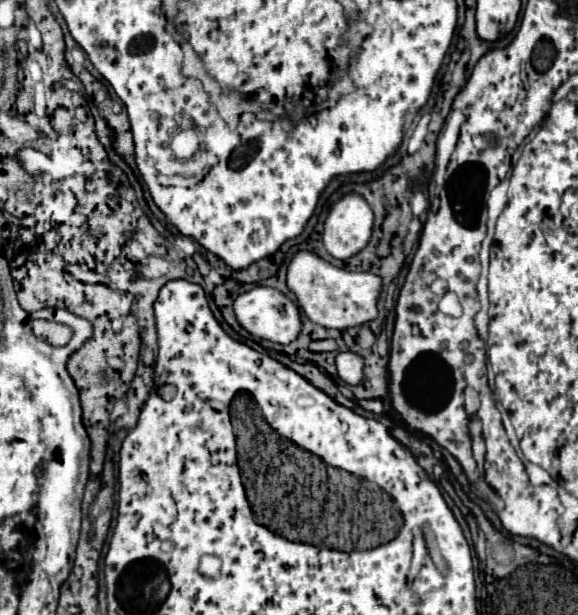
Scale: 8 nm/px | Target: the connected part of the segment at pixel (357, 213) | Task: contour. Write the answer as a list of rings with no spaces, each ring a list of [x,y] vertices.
[[[358,193],[342,195],[324,221],[324,247],[336,259],[348,259],[362,251],[372,235],[374,215]]]

